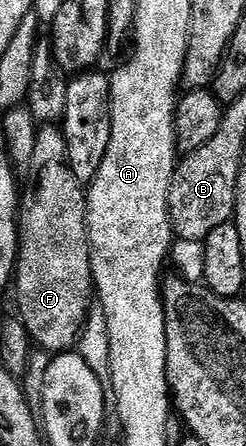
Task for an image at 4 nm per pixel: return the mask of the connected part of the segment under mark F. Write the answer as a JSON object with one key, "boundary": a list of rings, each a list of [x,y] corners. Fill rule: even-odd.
{"boundary":[[[46,123],[38,129],[38,138],[35,143],[35,153],[32,160],[34,167],[34,190],[30,194],[23,196],[20,201],[20,256],[16,266],[16,289],[18,285],[18,309],[17,316],[21,317],[22,322],[26,324],[26,330],[30,332],[31,338],[35,342],[38,341],[45,352],[55,355],[73,350],[79,344],[79,338],[83,334],[86,327],[87,318],[92,313],[90,308],[90,300],[93,302],[96,297],[94,288],[94,272],[90,266],[90,224],[86,221],[86,194],[87,190],[83,183],[78,181],[76,175],[70,168],[68,143],[65,141],[63,130],[57,124]]]}

